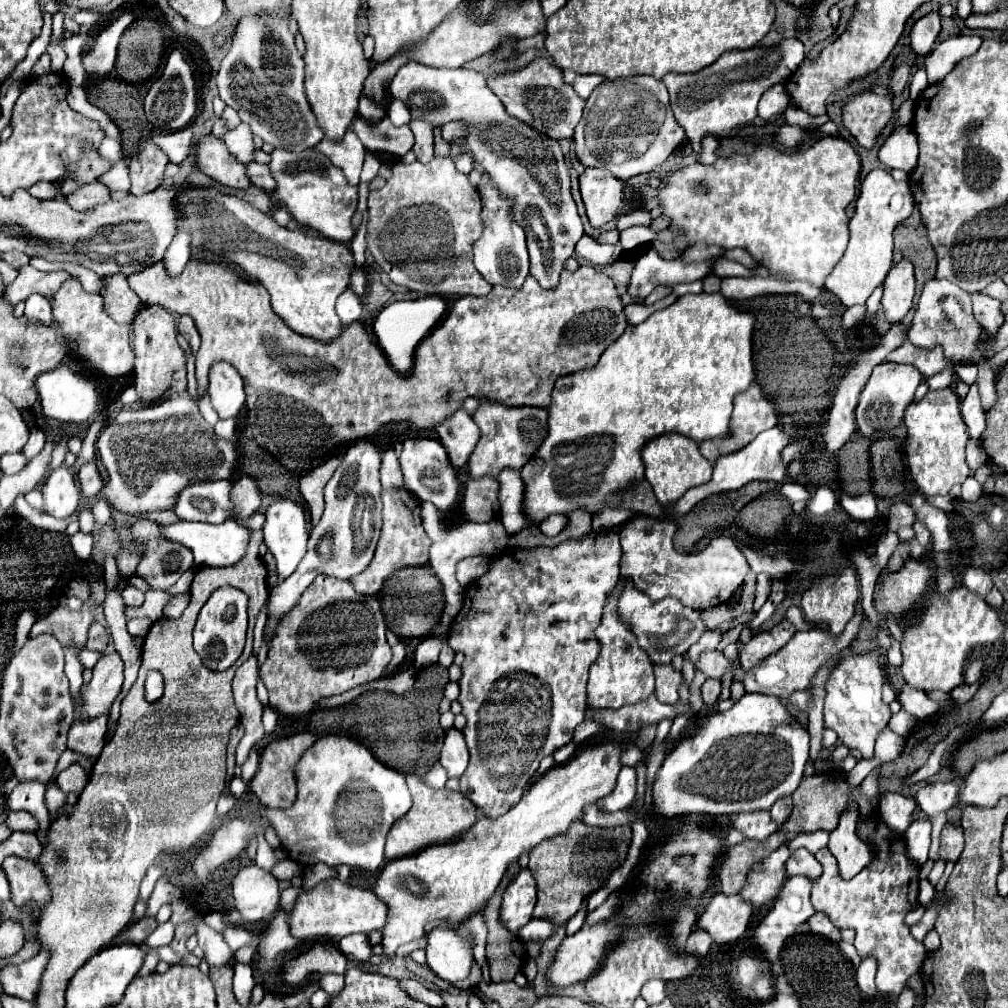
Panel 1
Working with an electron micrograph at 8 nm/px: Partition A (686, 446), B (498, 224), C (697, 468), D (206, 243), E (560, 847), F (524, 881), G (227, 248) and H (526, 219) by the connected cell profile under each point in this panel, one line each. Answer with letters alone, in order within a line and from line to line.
A C
B
D G
E
F
H

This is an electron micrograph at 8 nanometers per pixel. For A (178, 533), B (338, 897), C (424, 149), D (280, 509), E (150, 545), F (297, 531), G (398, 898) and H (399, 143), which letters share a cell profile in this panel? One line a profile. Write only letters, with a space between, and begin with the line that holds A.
A
B
C
D F
E
G
H

